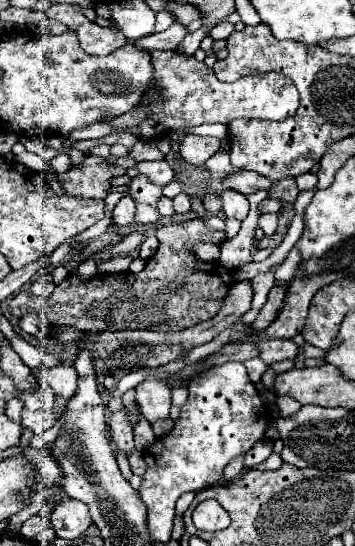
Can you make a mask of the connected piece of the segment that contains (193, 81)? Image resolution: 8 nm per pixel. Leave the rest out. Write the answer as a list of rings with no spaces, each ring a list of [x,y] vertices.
[[[152,51],[154,77],[150,87],[160,87],[166,97],[164,105],[154,103],[152,115],[134,127],[134,135],[150,139],[162,137],[172,127],[200,125],[200,123],[224,123],[228,125],[236,117],[248,119],[270,119],[284,121],[292,117],[298,109],[298,89],[282,73],[254,73],[234,83],[222,83],[216,79],[214,71],[190,55],[176,51]]]

